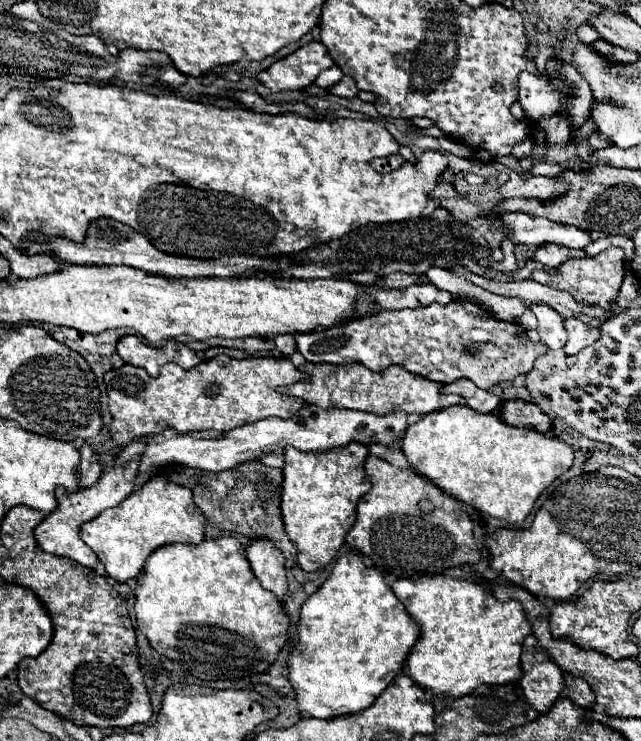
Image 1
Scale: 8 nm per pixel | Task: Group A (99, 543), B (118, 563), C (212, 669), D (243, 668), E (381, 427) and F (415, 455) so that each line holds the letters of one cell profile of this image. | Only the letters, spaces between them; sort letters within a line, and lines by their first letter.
A B
C D
E
F

